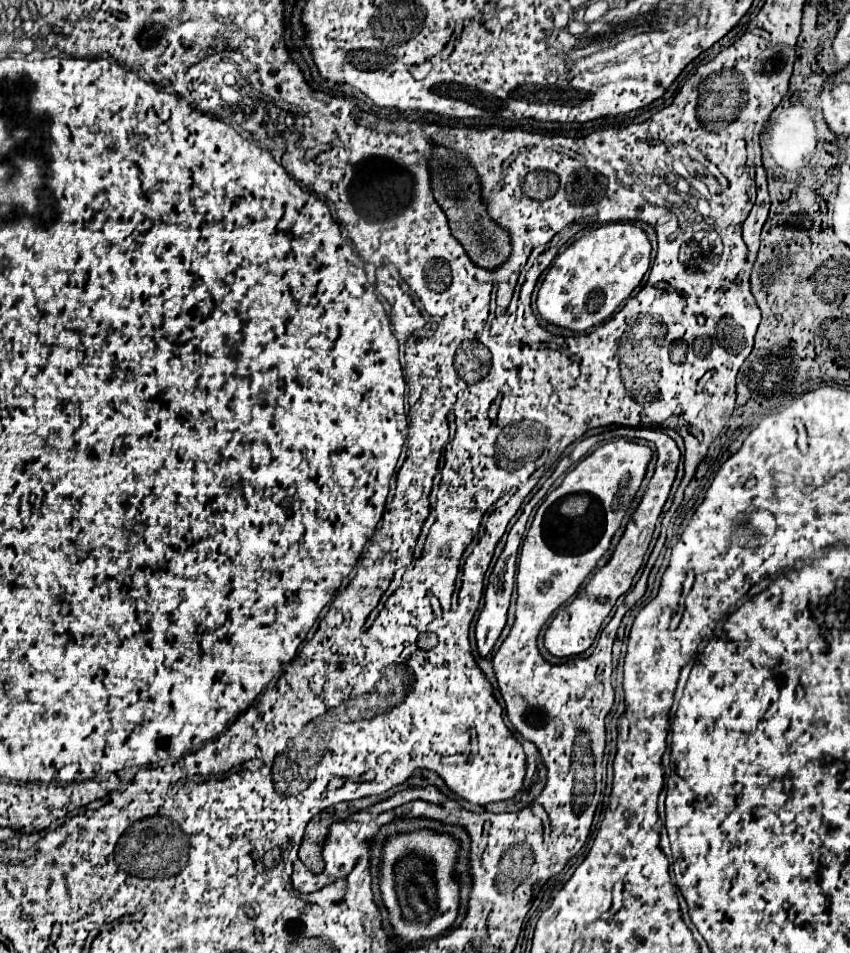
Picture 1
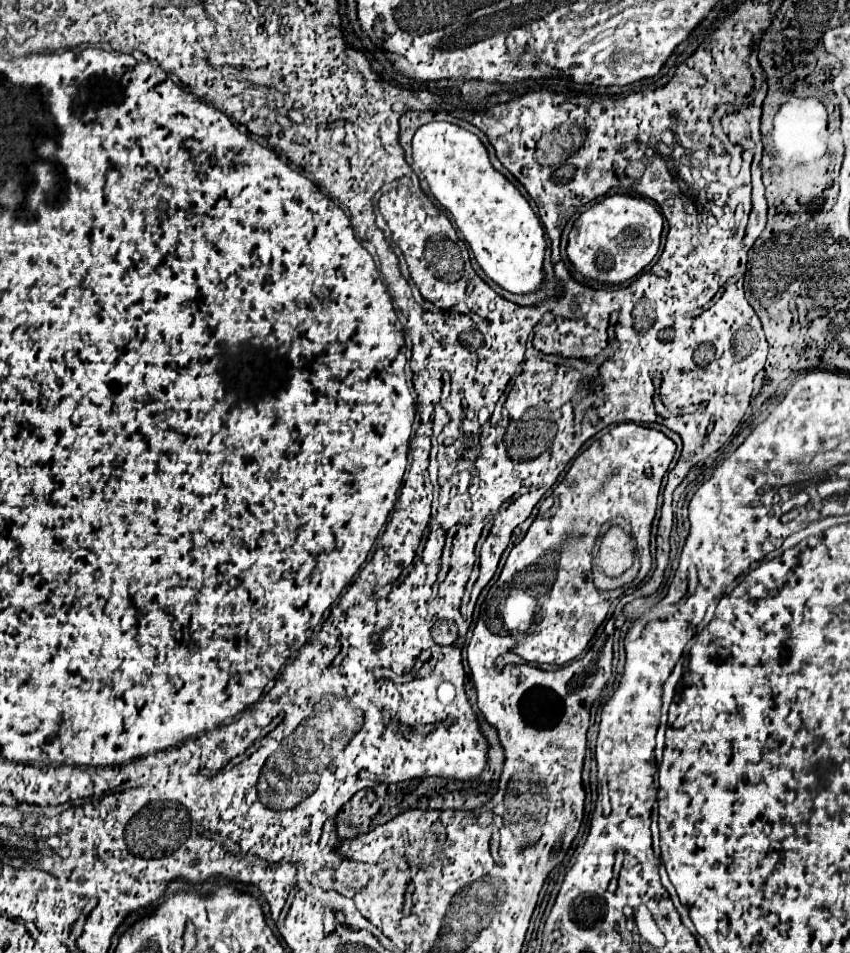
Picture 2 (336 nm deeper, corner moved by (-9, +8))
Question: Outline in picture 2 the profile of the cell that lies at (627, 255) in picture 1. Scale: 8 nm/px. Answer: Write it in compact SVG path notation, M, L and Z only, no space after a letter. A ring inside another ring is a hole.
M611 195L581 213L575 221L569 235L567 255L573 269L585 279L603 285L621 285L637 277L653 261L659 251L661 229L663 215L653 203L631 195Z

